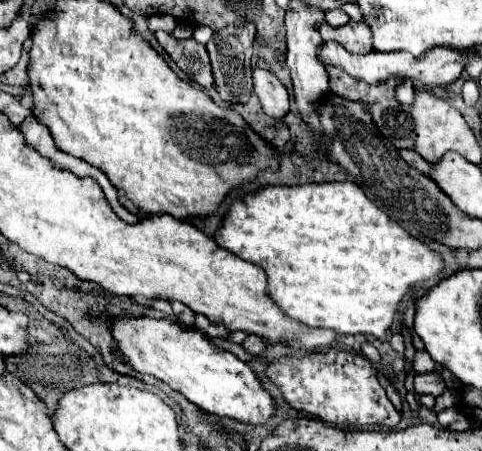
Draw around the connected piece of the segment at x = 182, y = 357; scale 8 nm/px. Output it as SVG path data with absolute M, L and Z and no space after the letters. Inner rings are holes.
M117 319L113 323L113 337L117 339L117 351L121 353L127 365L137 369L139 373L149 373L165 381L171 389L183 393L191 403L195 403L199 409L207 413L213 413L217 417L229 417L241 423L265 425L277 411L277 403L273 401L271 393L263 387L263 383L257 379L257 373L237 355L209 343L209 339L197 329L183 329L177 323L165 319Z

